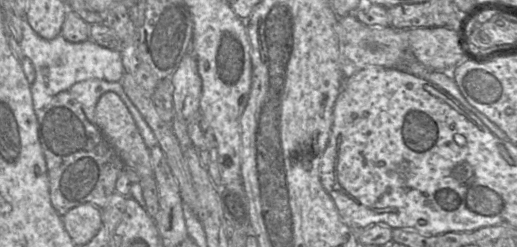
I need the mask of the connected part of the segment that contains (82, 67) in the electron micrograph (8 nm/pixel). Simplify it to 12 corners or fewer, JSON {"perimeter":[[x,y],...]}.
{"perimeter":[[25,19],[19,47],[35,69],[36,115],[90,79],[119,82],[117,49],[47,40]]}

